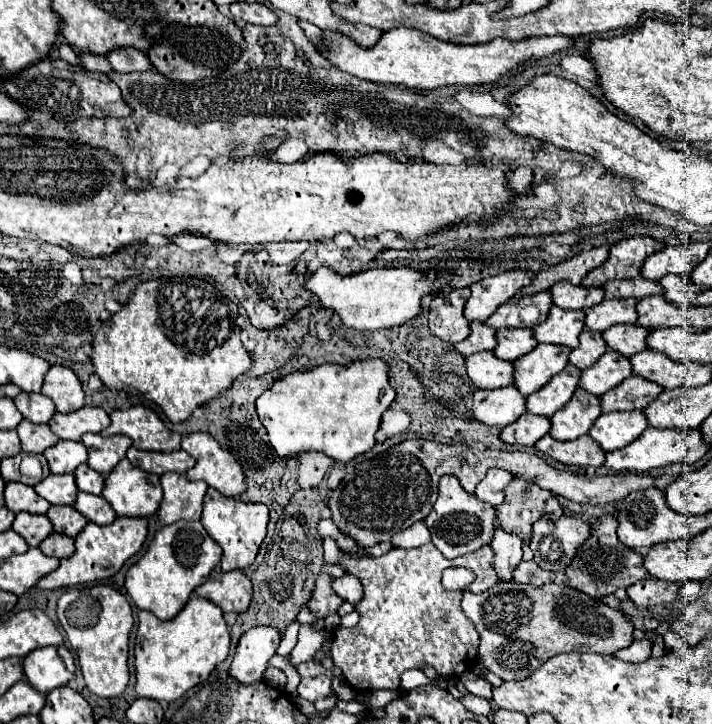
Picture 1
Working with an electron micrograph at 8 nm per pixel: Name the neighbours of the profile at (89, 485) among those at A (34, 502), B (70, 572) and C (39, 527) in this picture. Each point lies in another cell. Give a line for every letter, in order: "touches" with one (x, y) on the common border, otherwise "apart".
A: apart
B: apart
C: apart

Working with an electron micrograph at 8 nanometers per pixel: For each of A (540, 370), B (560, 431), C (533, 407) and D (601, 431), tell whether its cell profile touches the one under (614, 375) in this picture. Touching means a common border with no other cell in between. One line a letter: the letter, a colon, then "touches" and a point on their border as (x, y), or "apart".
A: apart
B: touches (589, 392)
C: touches (578, 379)
D: apart

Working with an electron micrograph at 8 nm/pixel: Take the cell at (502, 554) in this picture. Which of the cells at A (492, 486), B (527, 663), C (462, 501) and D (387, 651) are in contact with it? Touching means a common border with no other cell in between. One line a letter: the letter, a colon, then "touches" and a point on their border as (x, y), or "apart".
A: apart
B: touches (505, 581)
C: touches (492, 535)
D: touches (491, 564)

